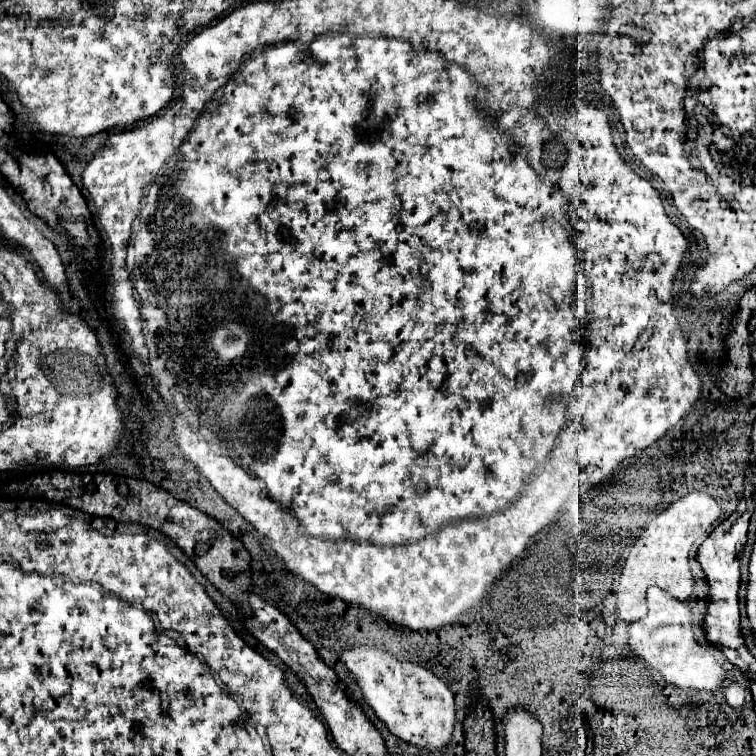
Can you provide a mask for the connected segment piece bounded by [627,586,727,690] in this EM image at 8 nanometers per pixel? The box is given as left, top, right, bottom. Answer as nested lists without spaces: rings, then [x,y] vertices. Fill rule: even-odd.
[[[653,586],[647,594],[649,614],[633,624],[629,624],[629,644],[641,656],[649,658],[651,666],[661,672],[665,682],[679,688],[705,688],[715,690],[727,680],[727,660],[723,652],[713,646],[703,634],[703,620],[695,620],[693,606],[671,596],[667,590]]]

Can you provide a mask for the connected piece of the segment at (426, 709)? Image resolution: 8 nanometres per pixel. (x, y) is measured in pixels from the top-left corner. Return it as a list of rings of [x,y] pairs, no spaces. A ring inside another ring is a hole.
[[[365,646],[345,650],[341,654],[341,662],[347,664],[347,670],[357,680],[367,704],[395,736],[427,752],[443,750],[451,744],[455,722],[453,694],[447,684],[439,680],[433,672],[425,670],[419,664],[399,662],[379,648]]]

